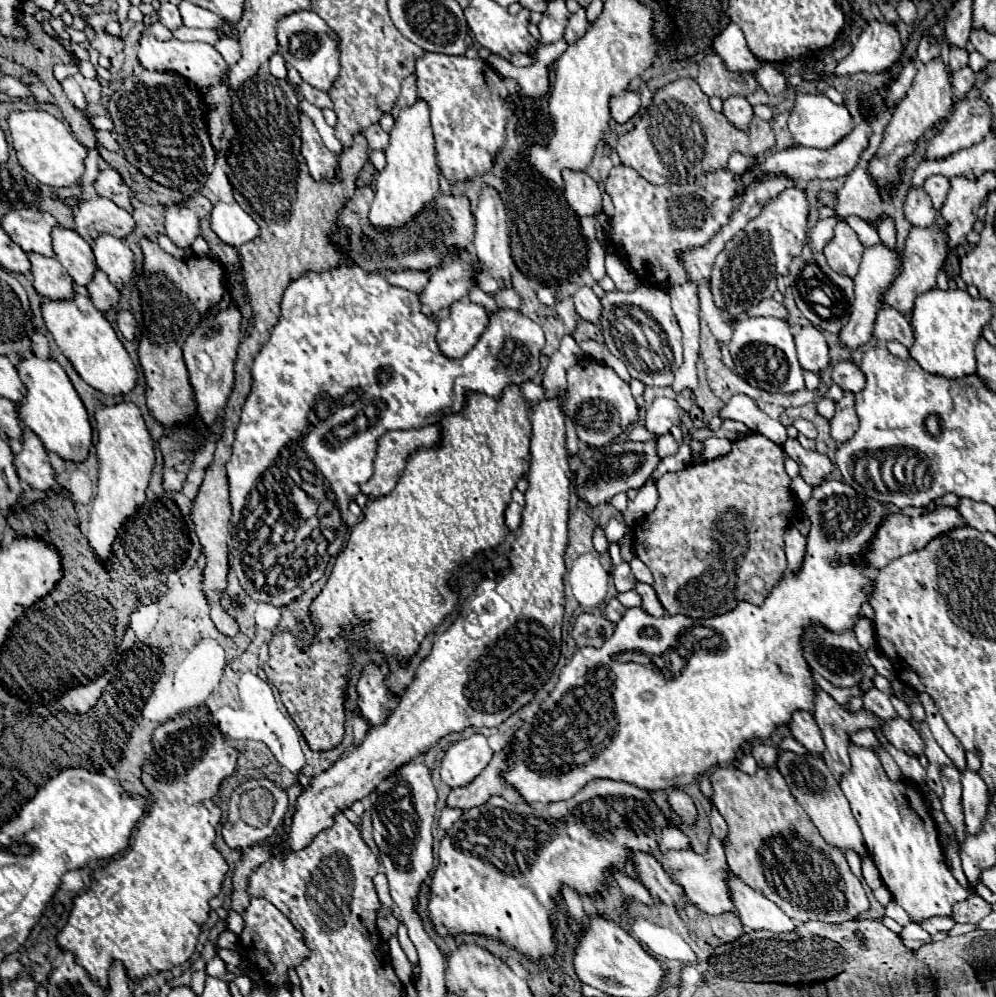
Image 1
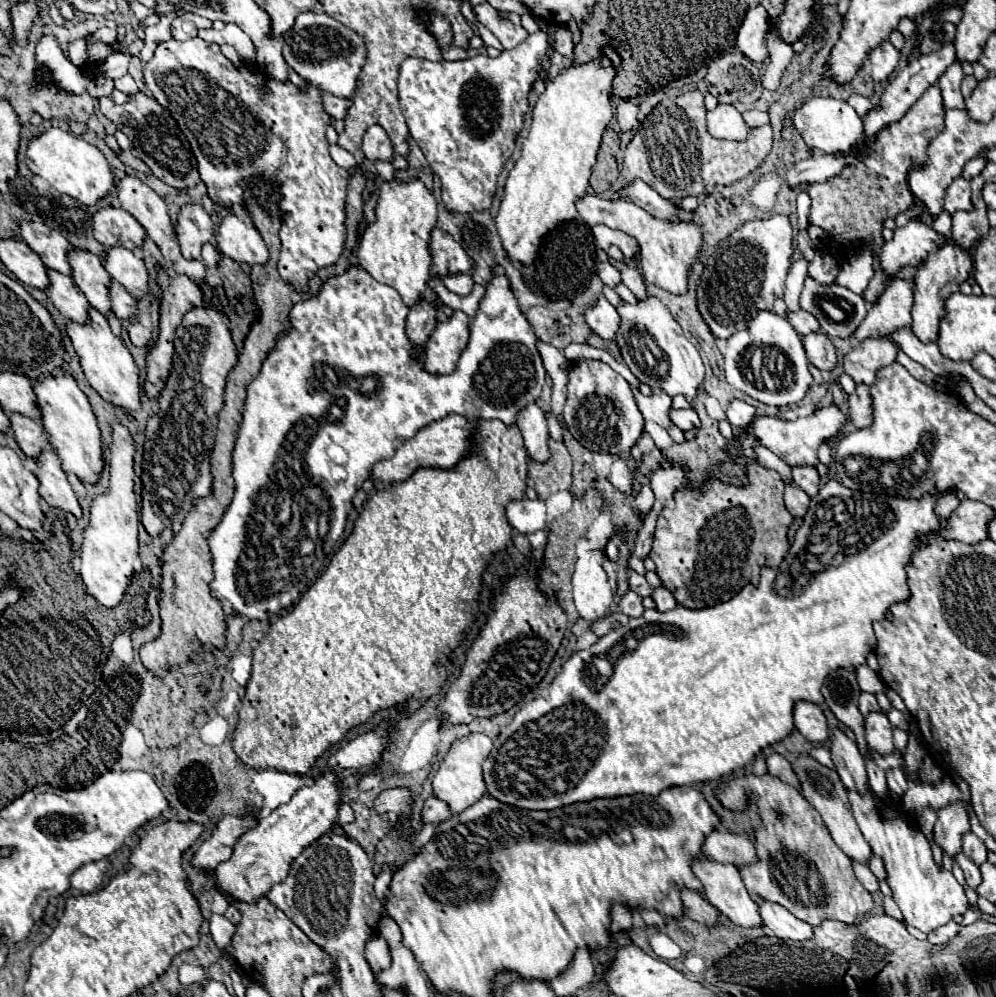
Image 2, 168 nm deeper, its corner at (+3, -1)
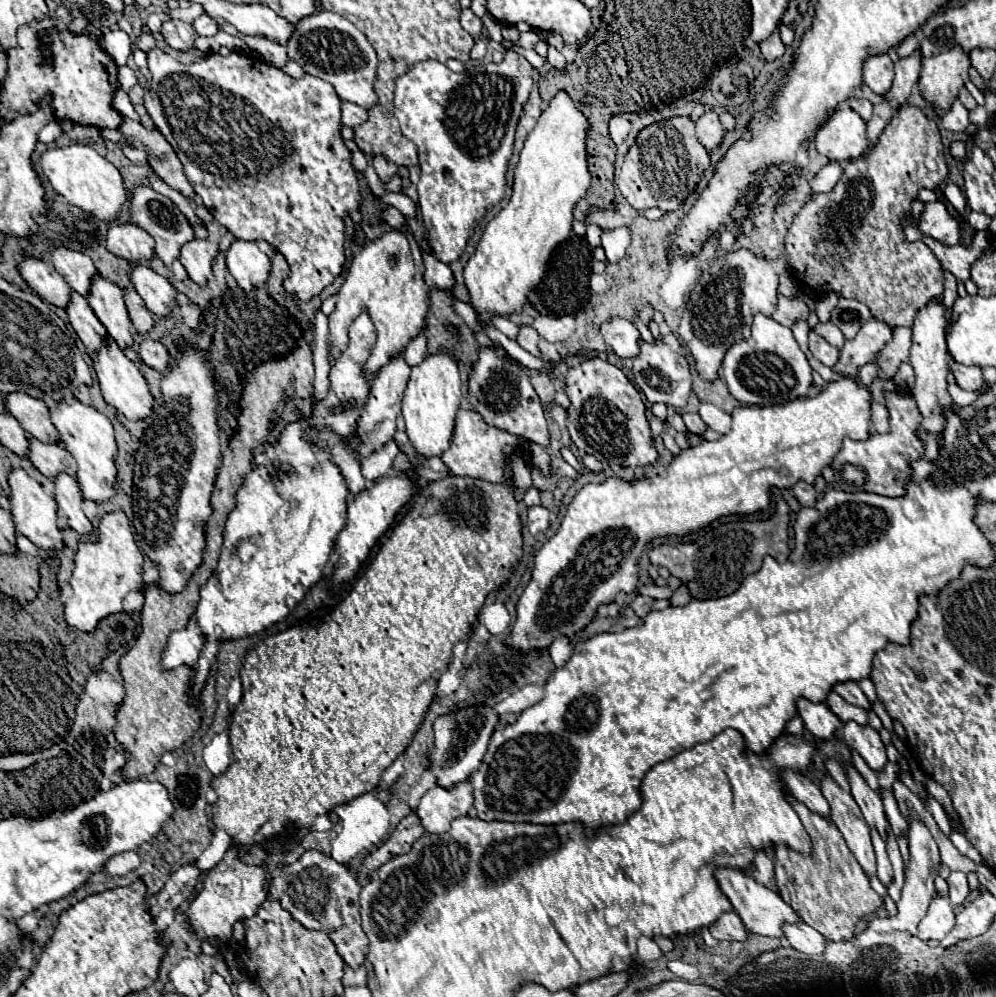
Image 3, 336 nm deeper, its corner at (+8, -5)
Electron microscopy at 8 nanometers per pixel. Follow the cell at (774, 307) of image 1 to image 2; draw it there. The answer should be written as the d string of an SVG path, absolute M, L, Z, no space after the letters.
M801 310L801 312L797 312L797 314L789 312L787 320L793 324L793 328L795 328L801 336L811 334L811 332L821 332L821 326L819 326L817 318L815 318L811 312L807 312L807 310Z

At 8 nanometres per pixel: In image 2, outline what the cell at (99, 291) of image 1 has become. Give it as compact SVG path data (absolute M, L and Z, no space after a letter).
M117 280L111 282L111 302L113 302L113 312L119 320L133 320L135 318L137 300Z

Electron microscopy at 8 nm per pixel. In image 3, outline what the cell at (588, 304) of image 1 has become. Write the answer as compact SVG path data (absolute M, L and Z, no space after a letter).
M612 316L600 324L600 334L604 342L612 348L616 356L632 358L638 354L638 330L624 318Z

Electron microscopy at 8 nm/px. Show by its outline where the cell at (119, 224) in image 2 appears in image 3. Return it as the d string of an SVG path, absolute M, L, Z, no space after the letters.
M132 222L110 224L106 232L106 246L108 252L134 264L146 262L154 256L154 238Z

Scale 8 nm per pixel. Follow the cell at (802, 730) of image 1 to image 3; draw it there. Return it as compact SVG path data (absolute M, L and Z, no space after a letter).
M800 698L796 702L796 708L798 708L798 716L804 722L804 730L816 740L830 740L836 728L840 726L840 720L828 710L828 706L824 706L824 702L814 704L806 698Z

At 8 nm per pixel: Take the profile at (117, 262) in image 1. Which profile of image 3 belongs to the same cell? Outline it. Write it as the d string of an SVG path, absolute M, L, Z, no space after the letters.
M132 264L128 278L150 312L154 312L156 316L168 316L170 314L172 306L176 304L176 300L174 300L176 288L164 276L158 276L148 266Z

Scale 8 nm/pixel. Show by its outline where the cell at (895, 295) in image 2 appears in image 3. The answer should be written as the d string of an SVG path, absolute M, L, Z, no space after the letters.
M874 318L872 322L866 322L856 334L856 338L846 340L844 348L840 350L840 358L834 370L840 374L854 376L862 364L872 362L876 358L876 352L890 338L892 338L892 326L888 326L888 322L878 320L878 318Z

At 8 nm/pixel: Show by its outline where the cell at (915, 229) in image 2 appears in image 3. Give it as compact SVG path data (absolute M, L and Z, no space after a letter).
M942 202L926 204L920 214L920 230L924 236L934 238L944 246L956 246L960 240L960 230L954 214Z

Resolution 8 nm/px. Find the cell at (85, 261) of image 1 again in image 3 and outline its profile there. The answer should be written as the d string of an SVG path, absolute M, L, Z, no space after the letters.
M94 274L86 300L88 300L90 308L94 310L94 314L98 316L98 320L108 330L108 334L116 340L116 344L120 348L132 346L134 328L132 328L132 322L130 322L126 306L124 306L122 290L108 278Z

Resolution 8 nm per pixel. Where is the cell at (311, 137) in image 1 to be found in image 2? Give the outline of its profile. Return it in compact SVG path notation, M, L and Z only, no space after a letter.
M189 38L185 42L177 42L177 40L167 40L167 42L161 42L155 50L155 56L149 64L145 64L145 86L149 90L149 94L175 118L177 126L181 128L181 132L185 134L191 150L193 150L193 156L197 160L197 170L199 170L199 176L201 180L205 182L207 186L207 194L209 198L219 204L219 206L225 206L225 208L231 208L233 204L239 204L245 208L245 190L247 186L255 180L255 178L265 178L271 186L277 188L279 192L279 200L277 200L277 208L281 212L281 242L283 242L283 248L281 248L281 258L279 258L279 274L281 274L281 280L285 284L291 284L297 292L307 292L307 284L309 280L317 274L319 268L325 268L325 266L333 266L337 264L341 252L343 252L343 246L345 246L345 238L347 238L347 228L345 228L345 192L347 192L347 182L351 178L351 174L345 170L345 168L339 168L331 156L329 156L329 142L327 142L327 126L331 122L331 116L325 112L325 106L323 106L323 90L311 82L305 80L305 88L301 90L299 86L295 86L291 80L287 82L279 82L279 80L273 80L271 76L267 76L263 70L259 70L255 66L255 70L249 66L249 64L241 64L239 68L233 66L231 60L227 60L219 46L217 44L209 44L201 38Z

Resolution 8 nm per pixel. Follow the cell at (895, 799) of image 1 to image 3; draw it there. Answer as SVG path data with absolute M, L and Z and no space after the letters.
M934 896L926 916L918 924L920 940L942 940L954 926L954 908L948 896Z

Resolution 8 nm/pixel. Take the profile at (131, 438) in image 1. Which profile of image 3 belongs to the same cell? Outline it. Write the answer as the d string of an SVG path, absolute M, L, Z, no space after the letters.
M122 510L104 514L98 524L98 540L78 544L78 552L74 558L76 566L70 580L74 596L64 604L66 622L70 626L76 626L78 630L90 632L104 616L122 612L126 594L142 588L142 562L144 556L134 542L126 514Z

